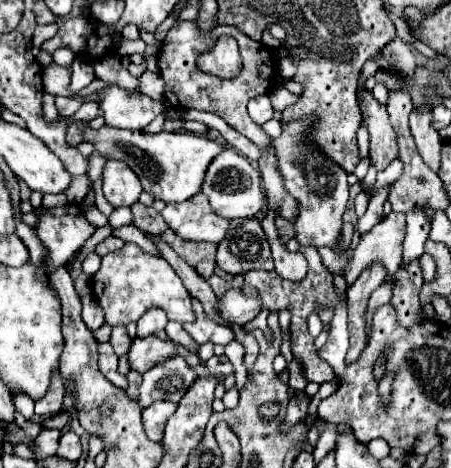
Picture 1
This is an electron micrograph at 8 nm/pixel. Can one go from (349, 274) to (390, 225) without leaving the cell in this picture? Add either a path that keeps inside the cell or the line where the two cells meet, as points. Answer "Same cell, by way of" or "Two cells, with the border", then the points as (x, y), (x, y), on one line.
Same cell, by way of (370, 246)

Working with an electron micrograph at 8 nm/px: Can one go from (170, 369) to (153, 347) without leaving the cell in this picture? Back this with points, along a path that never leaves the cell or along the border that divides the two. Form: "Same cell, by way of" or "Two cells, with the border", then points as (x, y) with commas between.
Two cells, with the border (143, 375), (162, 361), (178, 355)

